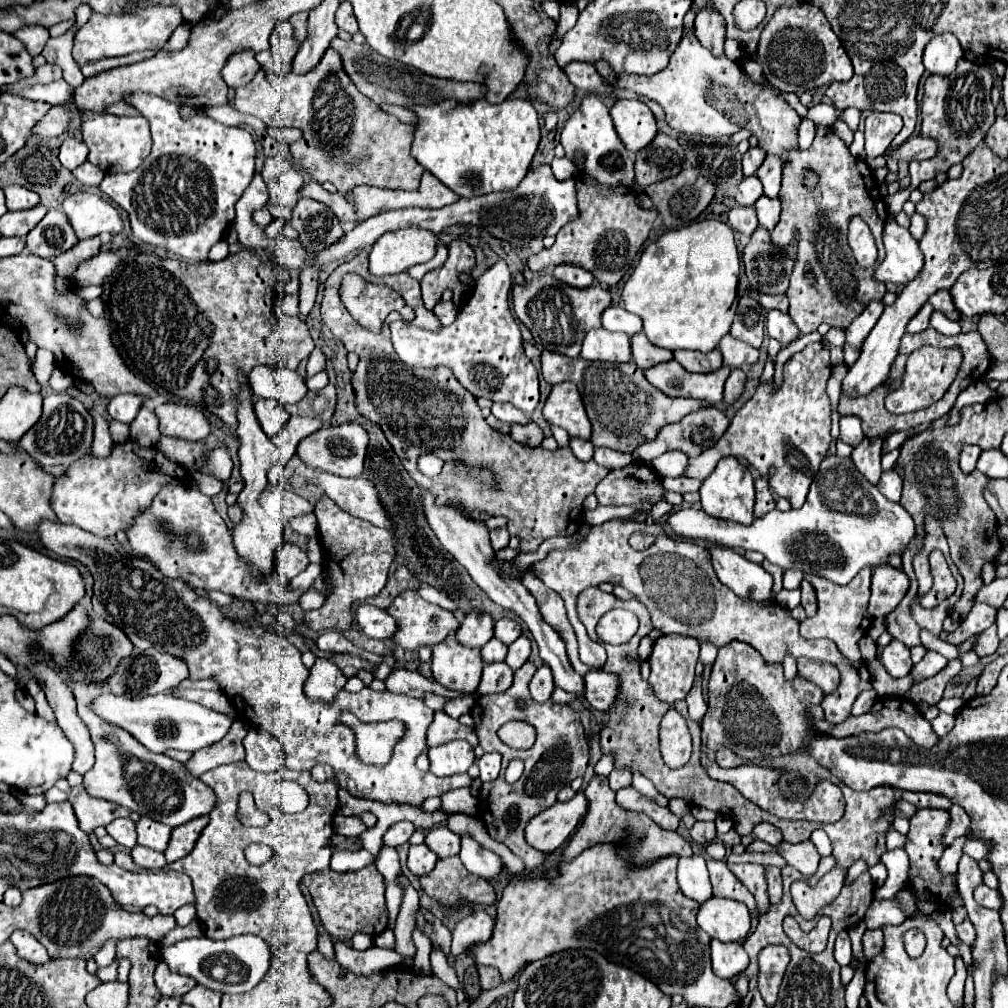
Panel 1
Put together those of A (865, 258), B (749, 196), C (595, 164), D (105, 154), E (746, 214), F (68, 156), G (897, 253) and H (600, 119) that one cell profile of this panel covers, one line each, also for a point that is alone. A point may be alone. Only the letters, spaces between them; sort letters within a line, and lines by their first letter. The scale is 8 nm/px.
A
B
C H
D
E
F
G

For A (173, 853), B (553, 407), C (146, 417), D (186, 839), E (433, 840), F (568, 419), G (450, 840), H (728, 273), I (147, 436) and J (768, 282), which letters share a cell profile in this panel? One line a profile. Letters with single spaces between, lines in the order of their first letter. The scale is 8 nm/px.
A D
B F
C I
E G
H
J

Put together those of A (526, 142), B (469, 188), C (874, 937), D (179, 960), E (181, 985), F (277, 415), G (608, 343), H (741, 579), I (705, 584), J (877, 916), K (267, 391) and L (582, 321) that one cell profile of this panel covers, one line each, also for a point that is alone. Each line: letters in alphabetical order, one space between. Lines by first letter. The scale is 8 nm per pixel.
A B
C
D
E
F
G
H
I
J
K
L

